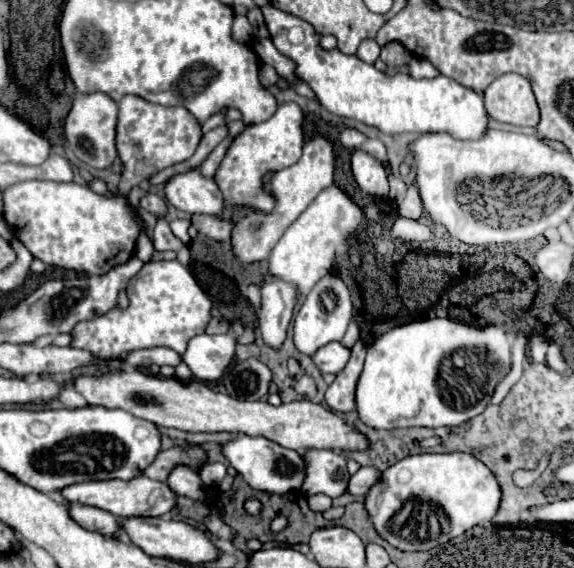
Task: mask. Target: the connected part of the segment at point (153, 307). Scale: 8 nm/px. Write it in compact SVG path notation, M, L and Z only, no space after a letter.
M177 260L147 262L127 282L125 292L129 298L127 308L115 306L113 310L109 310L101 316L95 316L93 320L77 322L75 328L71 330L71 344L69 346L89 350L95 358L99 358L99 362L75 368L63 380L63 386L73 386L75 378L79 378L79 376L105 376L111 372L119 372L119 368L111 368L107 362L109 360L125 360L127 354L133 350L165 346L165 348L175 350L177 354L183 354L189 338L205 332L205 328L211 320L213 302L199 288L193 274Z

